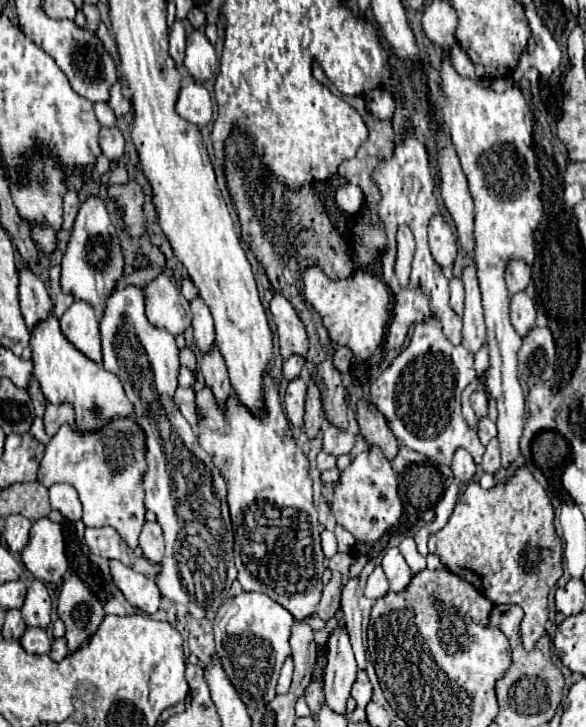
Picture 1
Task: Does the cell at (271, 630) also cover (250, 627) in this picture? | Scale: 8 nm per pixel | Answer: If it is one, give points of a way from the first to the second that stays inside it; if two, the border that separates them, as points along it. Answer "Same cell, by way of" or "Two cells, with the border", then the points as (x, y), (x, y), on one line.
Same cell, by way of (260, 631)

